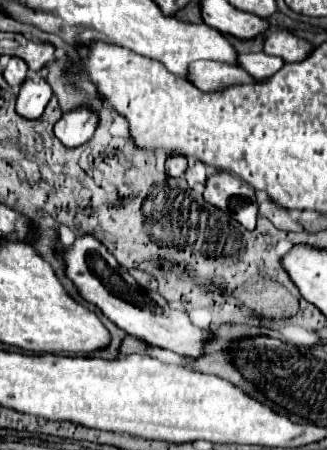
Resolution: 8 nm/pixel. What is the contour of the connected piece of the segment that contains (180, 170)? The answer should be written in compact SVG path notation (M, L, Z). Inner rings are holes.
M169 156L165 162L165 170L167 176L171 178L181 178L187 170L187 158L179 158L179 156Z

